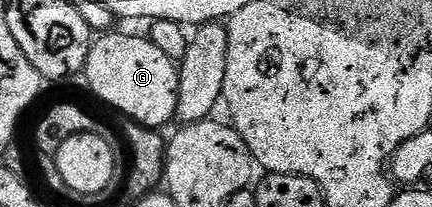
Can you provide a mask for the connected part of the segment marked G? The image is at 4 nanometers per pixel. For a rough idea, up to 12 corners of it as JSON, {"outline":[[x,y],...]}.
{"outline":[[148,35],[89,45],[83,76],[146,128],[177,115],[178,65]]}

